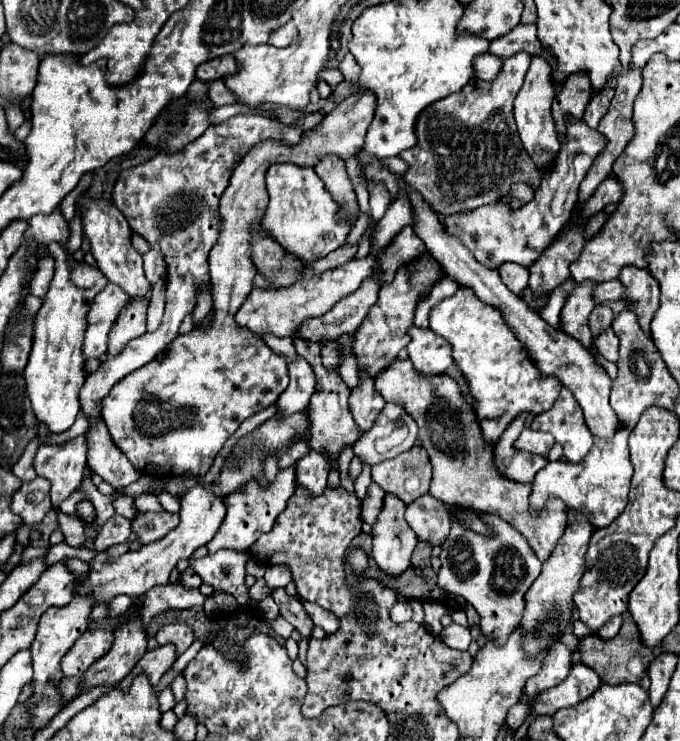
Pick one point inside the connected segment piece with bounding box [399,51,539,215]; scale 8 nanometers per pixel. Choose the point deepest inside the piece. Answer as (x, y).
(468, 154)

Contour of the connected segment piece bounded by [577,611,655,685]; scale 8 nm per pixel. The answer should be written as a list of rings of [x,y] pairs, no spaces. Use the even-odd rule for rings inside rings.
[[[625,611],[625,613],[623,613],[623,627],[621,627],[621,631],[619,631],[613,639],[601,639],[599,635],[587,635],[587,637],[579,639],[579,649],[577,649],[577,651],[579,651],[579,655],[581,655],[581,663],[587,665],[589,669],[593,669],[593,671],[601,677],[603,683],[607,683],[607,685],[639,683],[639,681],[643,679],[645,671],[641,671],[641,673],[629,671],[629,669],[627,669],[629,661],[633,661],[633,659],[641,661],[641,665],[643,665],[643,669],[645,669],[645,667],[649,667],[649,663],[655,659],[653,649],[649,649],[649,647],[641,641],[641,633],[639,633],[639,629],[637,629],[635,625],[637,625],[637,623],[633,621],[631,613]]]

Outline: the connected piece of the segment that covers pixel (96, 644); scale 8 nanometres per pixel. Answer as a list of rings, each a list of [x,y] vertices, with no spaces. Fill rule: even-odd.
[[[95,629],[95,631],[85,631],[77,643],[69,649],[69,653],[65,653],[65,657],[61,659],[61,671],[65,677],[79,677],[85,669],[89,669],[89,665],[99,659],[101,655],[105,655],[105,651],[109,651],[113,641],[113,631],[105,631],[105,629]]]

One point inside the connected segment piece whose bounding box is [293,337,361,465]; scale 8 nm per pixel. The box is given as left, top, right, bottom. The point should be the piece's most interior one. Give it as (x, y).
(332, 424)

